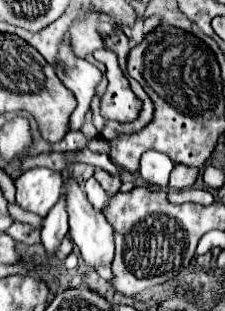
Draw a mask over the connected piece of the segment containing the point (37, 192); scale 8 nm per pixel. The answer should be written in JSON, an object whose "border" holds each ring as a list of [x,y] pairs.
{"border":[[[36,167],[16,179],[16,203],[42,219],[62,195],[62,173]]]}

